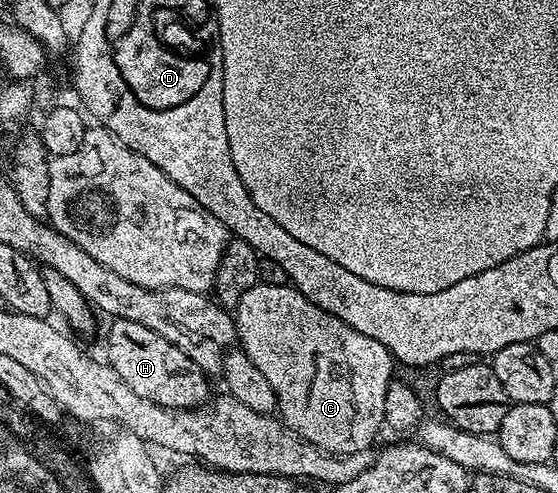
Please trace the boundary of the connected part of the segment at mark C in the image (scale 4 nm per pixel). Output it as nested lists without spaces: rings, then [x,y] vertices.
[[[260,282],[253,285],[241,294],[233,315],[238,347],[253,358],[253,366],[269,378],[278,415],[287,427],[298,436],[304,436],[309,443],[325,446],[333,456],[348,456],[372,447],[370,444],[379,428],[384,427],[385,396],[393,381],[393,357],[389,349],[381,346],[381,342],[373,342],[373,338],[365,338],[365,334],[353,330],[353,326],[341,322],[341,318],[333,318],[333,314],[321,310],[321,306],[313,306],[313,302],[290,283],[273,286]]]

